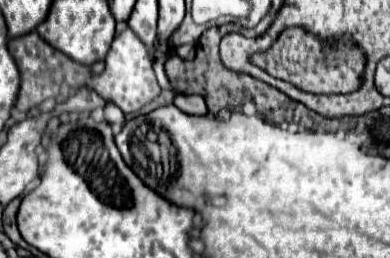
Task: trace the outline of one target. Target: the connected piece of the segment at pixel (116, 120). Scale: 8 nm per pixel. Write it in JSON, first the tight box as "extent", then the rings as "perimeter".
{"extent":[105,103,125,125],"perimeter":[[[105,103],[105,121],[109,121],[111,125],[123,125],[125,123],[123,111],[115,103]]]}

